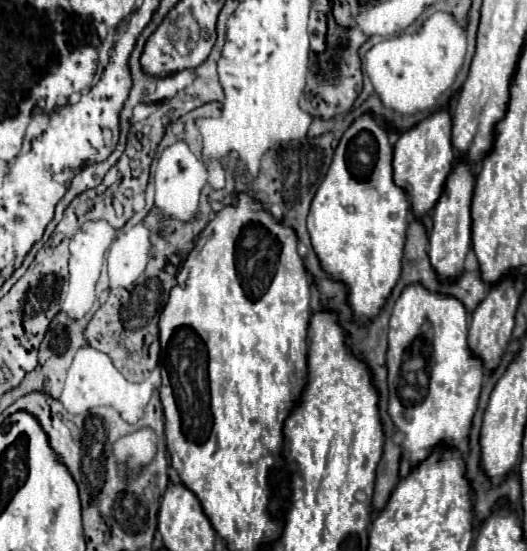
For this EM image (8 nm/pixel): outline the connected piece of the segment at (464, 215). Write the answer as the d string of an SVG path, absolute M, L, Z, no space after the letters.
M461 162L453 168L445 182L443 196L435 204L431 222L431 234L429 234L429 258L433 264L433 270L437 276L441 276L441 282L455 282L463 274L463 262L471 248L471 196L475 188L475 176L471 172L471 166Z

